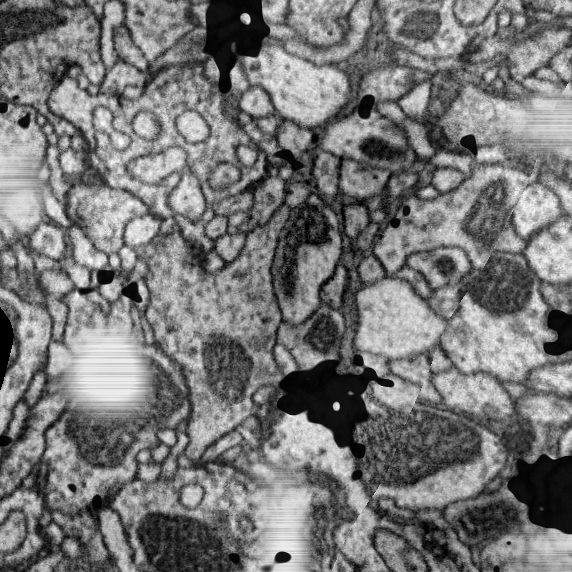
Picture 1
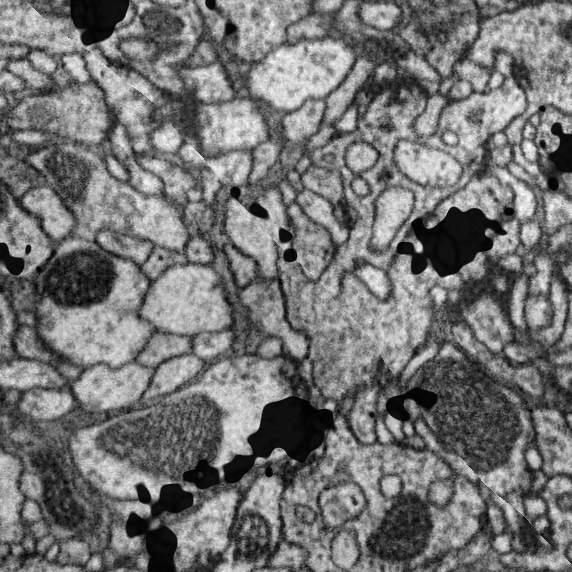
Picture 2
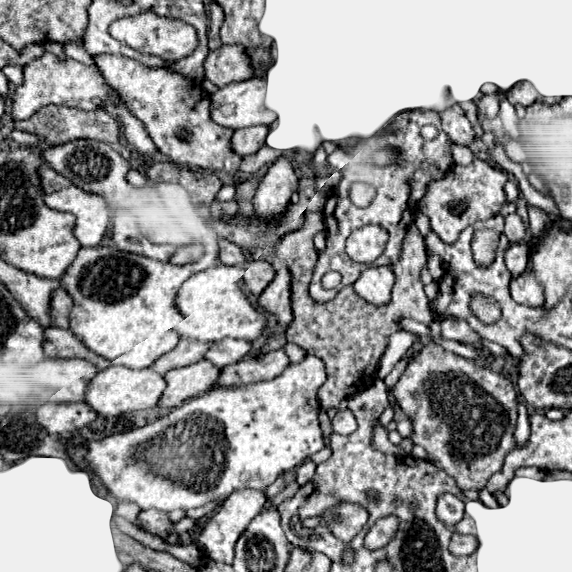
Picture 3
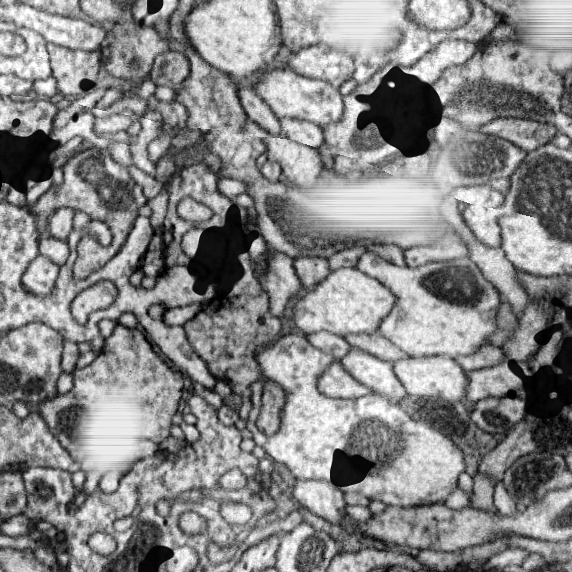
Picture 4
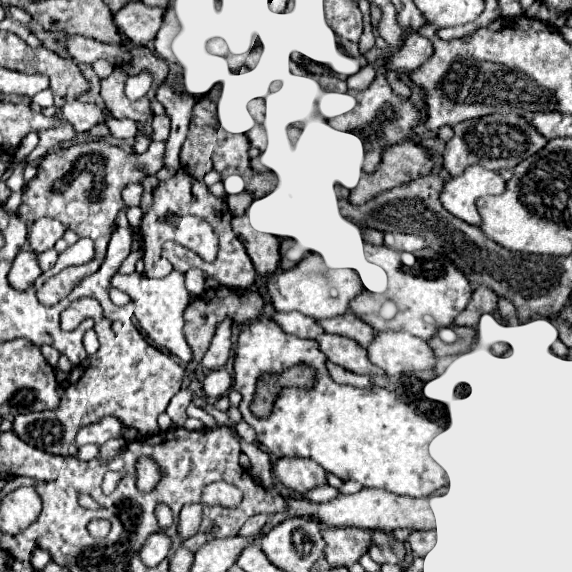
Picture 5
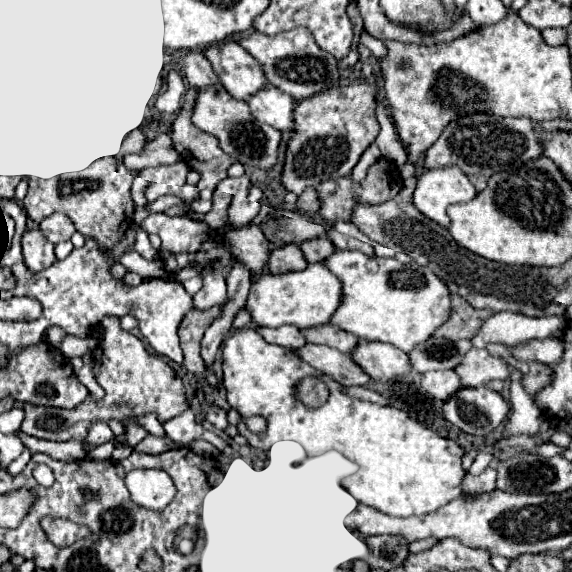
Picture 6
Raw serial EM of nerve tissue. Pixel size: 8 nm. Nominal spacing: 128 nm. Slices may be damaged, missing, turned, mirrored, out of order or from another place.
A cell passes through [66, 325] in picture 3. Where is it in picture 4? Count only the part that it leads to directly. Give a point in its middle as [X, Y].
[506, 322]

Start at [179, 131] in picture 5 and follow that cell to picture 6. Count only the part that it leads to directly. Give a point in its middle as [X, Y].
[159, 152]

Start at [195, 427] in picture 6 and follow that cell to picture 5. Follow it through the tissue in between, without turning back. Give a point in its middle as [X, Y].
[177, 411]

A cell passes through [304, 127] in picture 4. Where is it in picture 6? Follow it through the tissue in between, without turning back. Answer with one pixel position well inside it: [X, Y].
[271, 107]

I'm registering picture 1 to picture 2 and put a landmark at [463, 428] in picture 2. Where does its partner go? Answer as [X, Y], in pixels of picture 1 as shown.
[112, 428]

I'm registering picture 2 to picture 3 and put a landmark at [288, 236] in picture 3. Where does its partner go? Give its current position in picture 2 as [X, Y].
[304, 240]

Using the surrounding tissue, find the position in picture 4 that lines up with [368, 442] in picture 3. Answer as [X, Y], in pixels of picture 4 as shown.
[206, 439]

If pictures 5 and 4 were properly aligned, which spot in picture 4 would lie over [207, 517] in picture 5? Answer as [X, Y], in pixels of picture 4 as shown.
[213, 531]

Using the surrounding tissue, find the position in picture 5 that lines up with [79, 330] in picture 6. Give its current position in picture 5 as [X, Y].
[65, 340]

